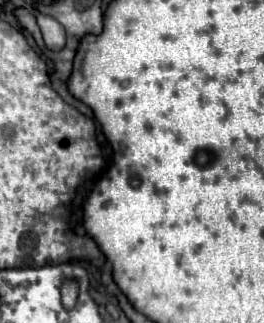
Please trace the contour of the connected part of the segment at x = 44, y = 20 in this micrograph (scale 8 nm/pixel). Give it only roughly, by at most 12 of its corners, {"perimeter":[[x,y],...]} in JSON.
{"perimeter":[[37,16],[47,48],[65,46],[65,30],[49,16]]}

